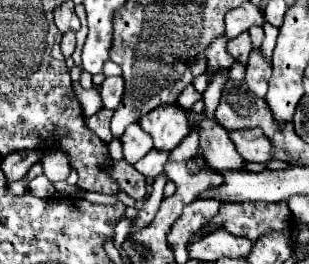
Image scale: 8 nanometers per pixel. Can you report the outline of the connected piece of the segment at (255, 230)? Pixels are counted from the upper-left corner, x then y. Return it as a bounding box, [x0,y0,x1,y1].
[200,201,292,241]

